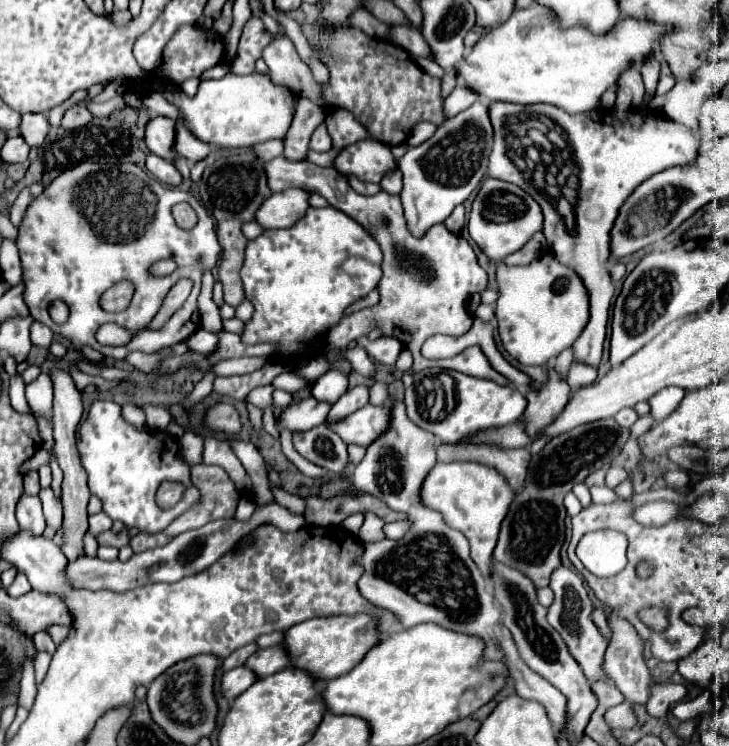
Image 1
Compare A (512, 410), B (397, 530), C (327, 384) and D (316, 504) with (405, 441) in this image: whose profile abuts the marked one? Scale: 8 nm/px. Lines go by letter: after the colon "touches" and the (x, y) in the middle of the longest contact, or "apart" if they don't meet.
A: touches (416, 424)
B: touches (402, 535)
C: apart
D: touches (386, 503)

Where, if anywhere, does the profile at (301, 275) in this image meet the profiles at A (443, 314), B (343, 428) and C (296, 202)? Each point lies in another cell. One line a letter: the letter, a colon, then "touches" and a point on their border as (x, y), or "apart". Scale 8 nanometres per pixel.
A: touches (369, 233)
B: apart
C: touches (289, 226)

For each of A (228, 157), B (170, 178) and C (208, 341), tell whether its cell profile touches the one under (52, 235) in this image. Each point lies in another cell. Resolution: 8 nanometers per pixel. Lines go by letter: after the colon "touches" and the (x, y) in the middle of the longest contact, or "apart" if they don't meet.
A: touches (215, 228)
B: touches (159, 179)
C: touches (193, 334)

